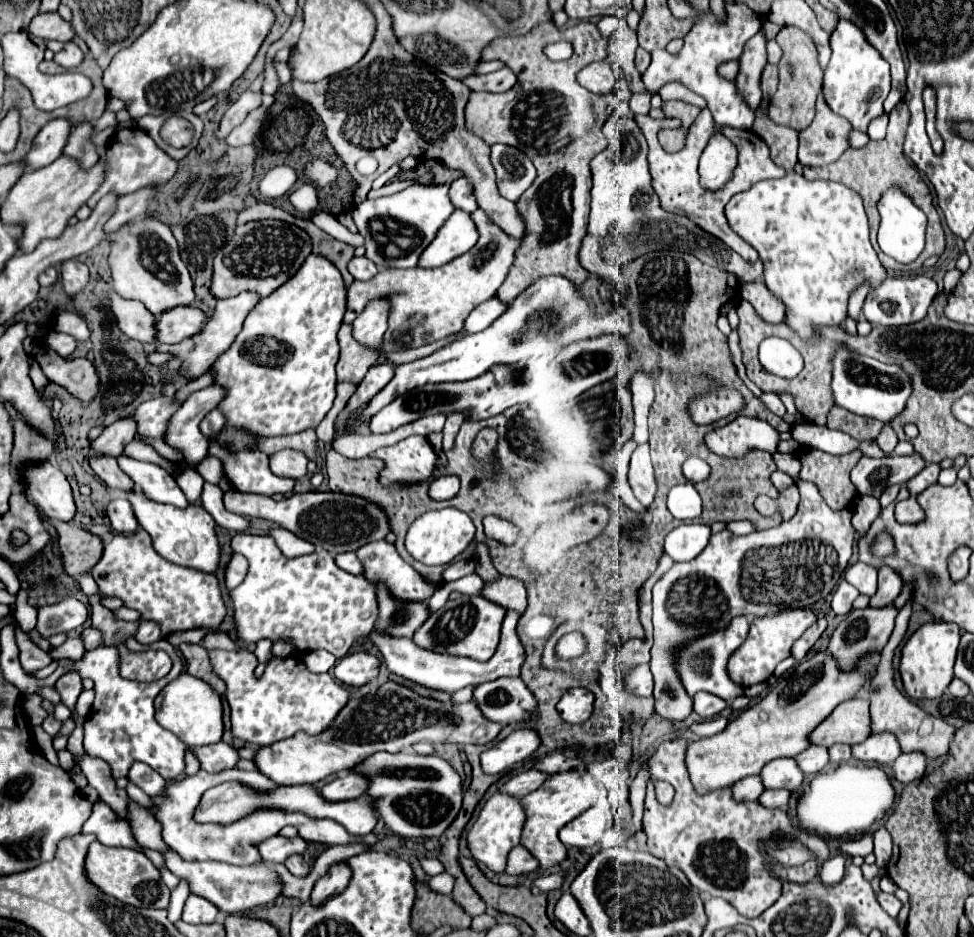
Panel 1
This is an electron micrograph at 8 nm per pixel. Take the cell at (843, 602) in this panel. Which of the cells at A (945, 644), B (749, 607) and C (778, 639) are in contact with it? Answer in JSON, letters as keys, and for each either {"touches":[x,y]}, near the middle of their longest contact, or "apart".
{"A":"apart","B":{"touches":[835,587]},"C":"apart"}

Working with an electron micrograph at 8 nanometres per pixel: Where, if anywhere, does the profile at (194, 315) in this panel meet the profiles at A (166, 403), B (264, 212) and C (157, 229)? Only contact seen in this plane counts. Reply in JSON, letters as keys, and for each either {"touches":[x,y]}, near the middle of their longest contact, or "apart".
{"A":"apart","B":"apart","C":{"touches":[173,308]}}

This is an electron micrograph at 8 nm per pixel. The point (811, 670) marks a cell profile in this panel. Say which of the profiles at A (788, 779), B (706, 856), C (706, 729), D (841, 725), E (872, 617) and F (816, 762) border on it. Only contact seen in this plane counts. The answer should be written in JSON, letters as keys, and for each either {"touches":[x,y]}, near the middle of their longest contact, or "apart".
{"A":{"touches":[776,758]},"B":{"touches":[692,780]},"C":{"touches":[715,733]},"D":{"touches":[829,715]},"E":{"touches":[854,664]},"F":{"touches":[803,751]}}

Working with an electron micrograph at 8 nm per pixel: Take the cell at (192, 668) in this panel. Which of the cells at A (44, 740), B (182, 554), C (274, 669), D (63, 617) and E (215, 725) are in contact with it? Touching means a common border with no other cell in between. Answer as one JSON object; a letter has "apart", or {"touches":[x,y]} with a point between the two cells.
{"A":"apart","B":"apart","C":{"touches":[216,672]},"D":"apart","E":{"touches":[205,682]}}

